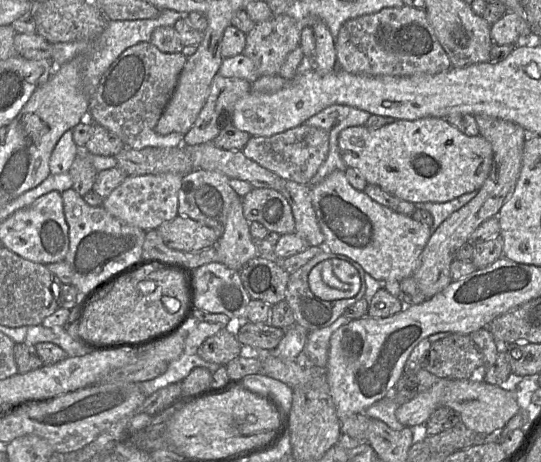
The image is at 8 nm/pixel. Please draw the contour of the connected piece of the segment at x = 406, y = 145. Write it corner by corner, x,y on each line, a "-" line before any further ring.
439,117
397,120
374,130
365,125
348,127
339,134
338,147
344,163
359,171
368,184
415,205
447,202
465,193
477,192
487,179
493,163
493,148
488,140
480,134
467,136
445,118

